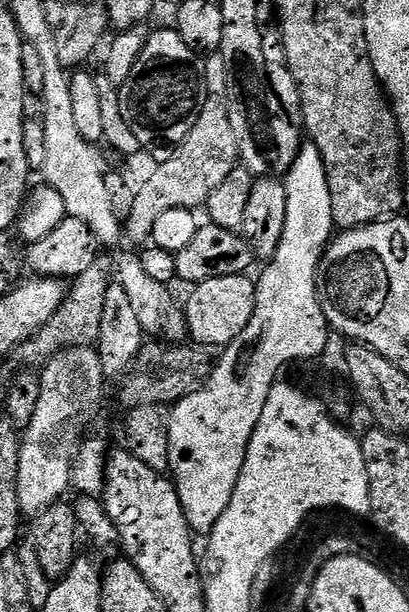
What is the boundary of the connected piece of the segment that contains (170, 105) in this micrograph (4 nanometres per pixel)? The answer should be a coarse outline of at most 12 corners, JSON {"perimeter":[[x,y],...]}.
{"perimeter":[[151,31],[118,93],[139,149],[165,158],[196,126],[206,66]]}

